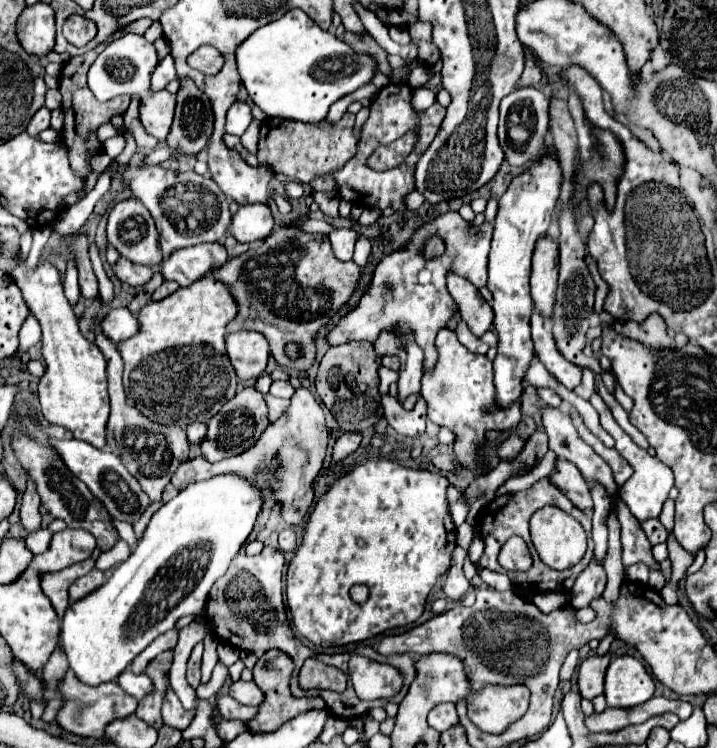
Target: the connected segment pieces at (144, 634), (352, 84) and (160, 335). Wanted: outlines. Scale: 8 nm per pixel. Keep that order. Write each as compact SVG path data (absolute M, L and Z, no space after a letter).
M216 476L206 482L188 484L186 490L178 492L178 496L166 502L152 516L142 540L132 550L130 558L114 568L112 576L100 588L92 590L66 608L62 616L58 646L64 650L68 666L76 678L92 686L116 680L120 672L124 672L156 636L174 630L182 616L196 616L208 598L212 584L228 570L232 558L248 538L260 508L260 488L238 476Z
M290 10L280 20L270 22L258 28L256 32L252 32L236 48L236 66L244 88L248 90L248 96L268 118L286 118L286 120L300 120L300 122L324 120L328 108L338 98L354 92L362 84L368 84L376 68L370 56L356 54L346 42L318 28L318 24L314 24L312 18L302 10Z
M204 276L188 288L178 288L174 294L158 302L148 302L140 314L140 332L130 340L118 344L124 358L124 390L134 406L150 420L166 426L186 428L192 422L208 424L208 420L222 408L224 400L236 394L236 372L226 356L224 338L226 324L238 316L238 304L230 288L214 276Z

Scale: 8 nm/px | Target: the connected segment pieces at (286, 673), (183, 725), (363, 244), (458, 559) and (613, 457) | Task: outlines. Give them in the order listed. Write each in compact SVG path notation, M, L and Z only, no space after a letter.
M278 648L268 650L262 658L258 658L252 672L254 672L254 682L262 688L266 700L262 702L258 716L248 722L250 732L274 732L284 722L288 722L290 718L294 718L294 716L298 716L298 714L302 714L306 710L324 708L322 698L294 698L290 694L290 678L292 678L292 672L294 672L294 660L288 654L284 654L282 650L278 650Z
M168 690L166 694L166 700L164 700L164 706L162 706L162 720L164 724L176 728L176 730L186 730L192 722L192 716L194 712L186 712L178 700L178 696L174 696L172 690Z
M360 234L358 238L358 244L356 244L356 250L354 250L354 262L358 264L358 268L366 268L368 266L368 260L370 260L370 242Z
M456 546L454 554L452 554L452 566L448 570L446 584L444 584L444 592L452 600L462 598L466 594L466 590L468 590L468 580L464 578L463 573L463 564L466 555L466 551L460 546Z
M584 424L578 426L578 434L582 436L582 440L584 440L586 444L590 444L590 446L608 462L608 466L612 468L612 474L614 474L614 482L616 482L616 486L618 486L618 490L620 490L620 486L634 474L632 466L630 466L614 448L606 448L606 446L602 444L602 440L600 440L598 436L594 436Z

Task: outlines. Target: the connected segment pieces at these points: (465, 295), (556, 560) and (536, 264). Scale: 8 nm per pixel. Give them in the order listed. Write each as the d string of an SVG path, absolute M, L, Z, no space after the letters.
M448 272L446 284L448 284L450 296L458 304L460 318L468 324L472 334L482 336L492 326L492 320L494 320L492 306L482 298L482 294L474 284L470 284L466 278L460 278L454 272Z
M554 506L540 508L532 516L532 520L530 520L530 534L532 534L534 548L538 550L542 562L548 564L550 568L556 568L556 570L564 570L564 568L570 568L574 564L578 564L580 558L586 552L584 528L570 514L562 512L560 508L554 508Z
M542 236L536 242L536 248L534 248L534 256L532 256L532 276L530 276L532 300L534 300L534 304L538 304L538 310L542 312L542 316L550 316L550 308L554 306L556 280L558 280L558 244L550 236Z

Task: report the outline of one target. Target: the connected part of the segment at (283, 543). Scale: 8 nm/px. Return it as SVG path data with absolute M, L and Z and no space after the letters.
M290 528L284 530L284 532L280 532L278 542L280 542L280 550L282 552L294 552L296 546L298 546L298 538L296 538L294 530L290 530Z

